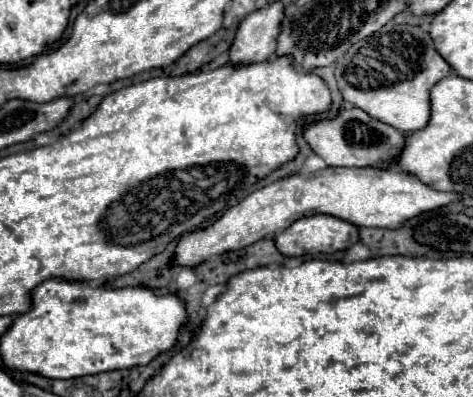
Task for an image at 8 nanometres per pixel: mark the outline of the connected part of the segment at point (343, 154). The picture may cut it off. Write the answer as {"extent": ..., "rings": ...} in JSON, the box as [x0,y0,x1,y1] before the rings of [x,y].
{"extent":[303,107,403,167],"rings":[[[341,107],[337,117],[333,119],[321,119],[305,123],[303,137],[309,143],[309,147],[325,159],[331,167],[389,167],[397,161],[399,151],[403,149],[403,133],[393,129],[391,125],[385,125],[373,117],[369,117],[365,111],[357,107]]]}

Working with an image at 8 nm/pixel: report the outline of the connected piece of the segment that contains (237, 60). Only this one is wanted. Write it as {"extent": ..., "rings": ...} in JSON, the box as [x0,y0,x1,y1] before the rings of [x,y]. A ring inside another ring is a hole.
{"extent":[229,1,281,65],"rings":[[[275,1],[269,7],[247,15],[241,21],[231,43],[229,65],[251,65],[251,61],[274,61],[281,19],[281,1]]]}

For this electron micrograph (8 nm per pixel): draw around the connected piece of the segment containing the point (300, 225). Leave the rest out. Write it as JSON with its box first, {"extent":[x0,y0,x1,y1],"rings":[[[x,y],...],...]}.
{"extent":[275,215,357,257],"rings":[[[313,215],[297,219],[285,231],[275,235],[275,245],[279,245],[279,251],[285,257],[317,253],[331,255],[351,247],[357,241],[357,227],[331,215]]]}

